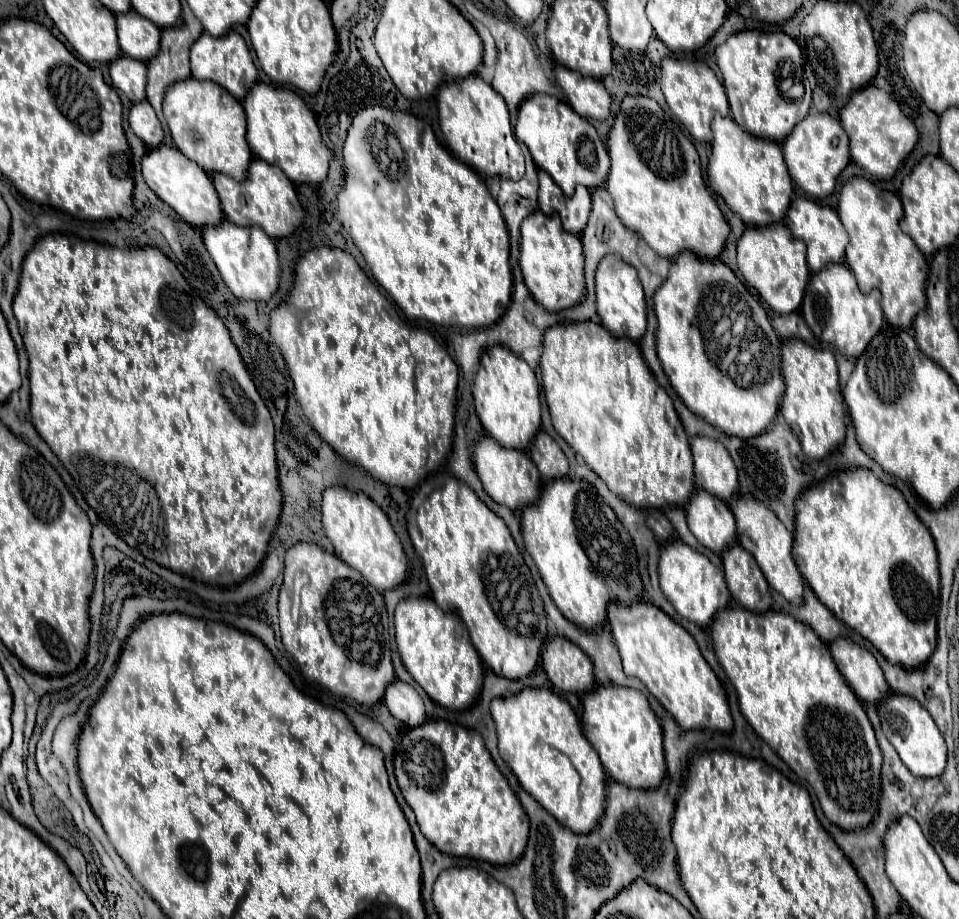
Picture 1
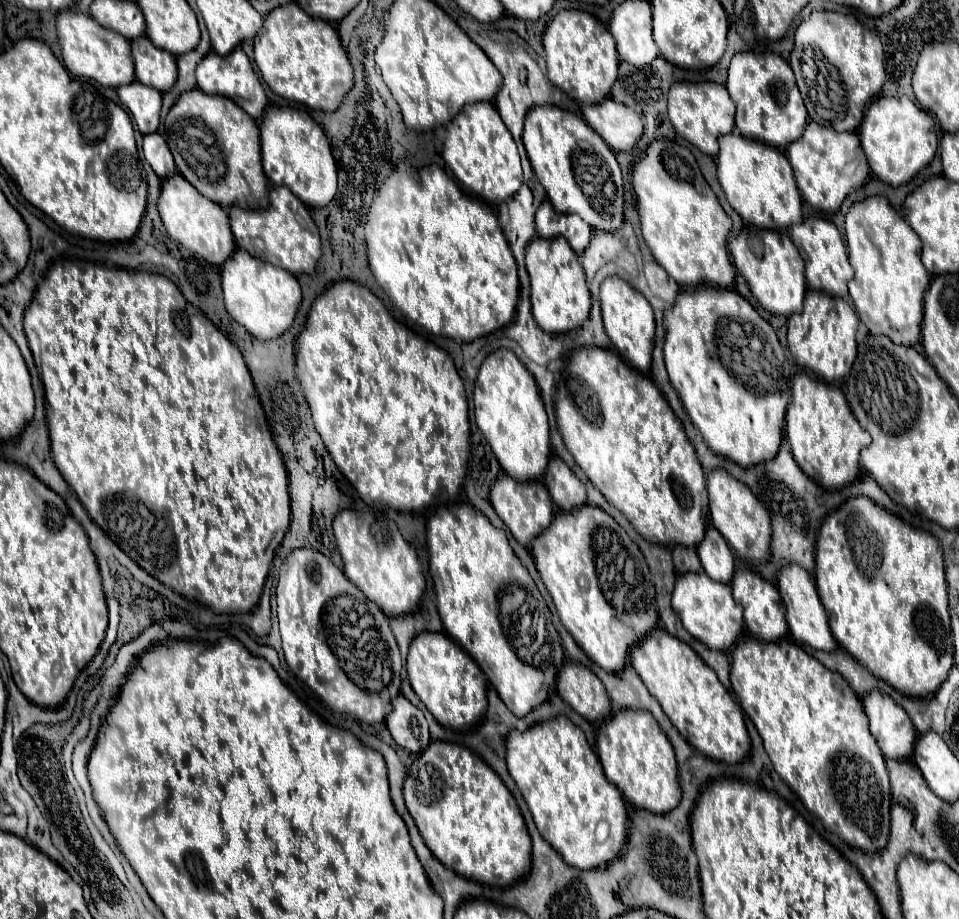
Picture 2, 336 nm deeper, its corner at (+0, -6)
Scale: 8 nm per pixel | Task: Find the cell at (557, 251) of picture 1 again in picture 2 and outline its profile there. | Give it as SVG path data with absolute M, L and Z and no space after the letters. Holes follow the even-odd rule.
M534 236L526 246L526 268L532 284L532 314L538 326L550 334L562 334L582 326L590 316L590 292L578 254L574 254L566 238L554 236L548 240Z

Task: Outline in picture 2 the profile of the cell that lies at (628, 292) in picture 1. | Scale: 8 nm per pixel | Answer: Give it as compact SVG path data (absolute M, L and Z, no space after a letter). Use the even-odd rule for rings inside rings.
M608 276L602 282L600 302L602 302L606 334L610 336L612 344L616 346L616 350L628 364L632 364L640 372L646 372L650 368L650 360L652 360L652 340L654 340L654 330L656 330L652 306L636 288L632 288L620 276Z

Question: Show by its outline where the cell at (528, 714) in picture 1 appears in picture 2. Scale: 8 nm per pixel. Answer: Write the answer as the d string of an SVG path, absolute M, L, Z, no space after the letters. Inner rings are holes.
M568 716L550 718L524 732L510 730L506 738L506 764L542 838L552 848L558 848L568 864L592 870L608 864L622 850L622 840L626 840L622 794L608 782L584 732Z

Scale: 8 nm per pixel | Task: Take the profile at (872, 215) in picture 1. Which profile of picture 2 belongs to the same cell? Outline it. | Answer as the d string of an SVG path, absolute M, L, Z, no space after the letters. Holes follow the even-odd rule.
M868 196L854 202L846 214L844 236L848 244L848 260L854 268L848 292L860 322L872 334L888 336L896 344L918 346L922 298L930 284L930 274L920 262L918 236L914 236L912 228L884 196Z

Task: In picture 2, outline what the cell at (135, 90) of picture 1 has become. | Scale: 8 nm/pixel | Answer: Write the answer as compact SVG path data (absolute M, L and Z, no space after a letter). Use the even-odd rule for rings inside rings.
M134 80L132 84L124 84L118 88L118 98L128 108L142 134L158 130L162 94L156 88L148 88Z

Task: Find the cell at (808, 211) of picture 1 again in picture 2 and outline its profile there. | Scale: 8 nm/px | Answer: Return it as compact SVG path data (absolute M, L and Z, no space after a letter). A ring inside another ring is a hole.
M810 216L792 226L792 240L804 260L808 288L820 290L820 292L826 292L832 296L848 298L846 282L852 278L852 266L848 262L846 246L844 246L844 240L842 240L842 234L838 232L838 228L826 218Z

